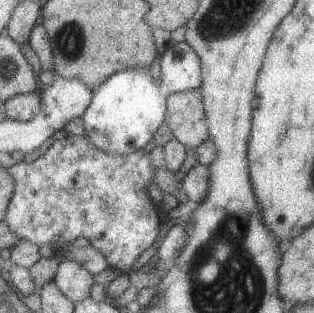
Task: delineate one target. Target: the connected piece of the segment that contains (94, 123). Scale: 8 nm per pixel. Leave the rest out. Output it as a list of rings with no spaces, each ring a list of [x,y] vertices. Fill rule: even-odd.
[[[132,64],[106,78],[101,86],[93,89],[92,97],[81,115],[82,136],[96,149],[128,155],[141,150],[158,127],[164,122],[168,92],[149,74],[148,68]]]

